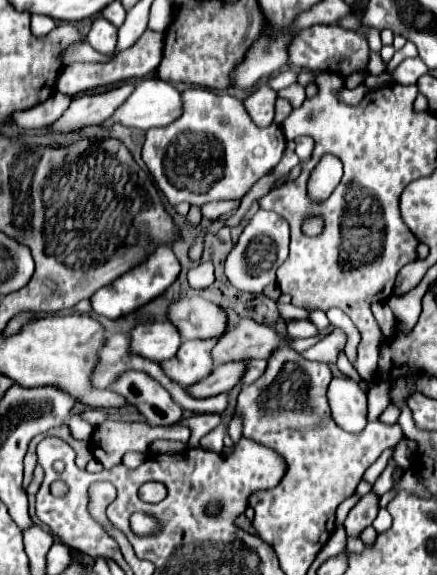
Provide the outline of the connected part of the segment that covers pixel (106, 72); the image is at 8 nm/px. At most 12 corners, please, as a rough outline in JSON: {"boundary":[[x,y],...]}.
{"boundary":[[146,29],[104,63],[74,63],[60,93],[146,77],[162,59],[162,33]]}

